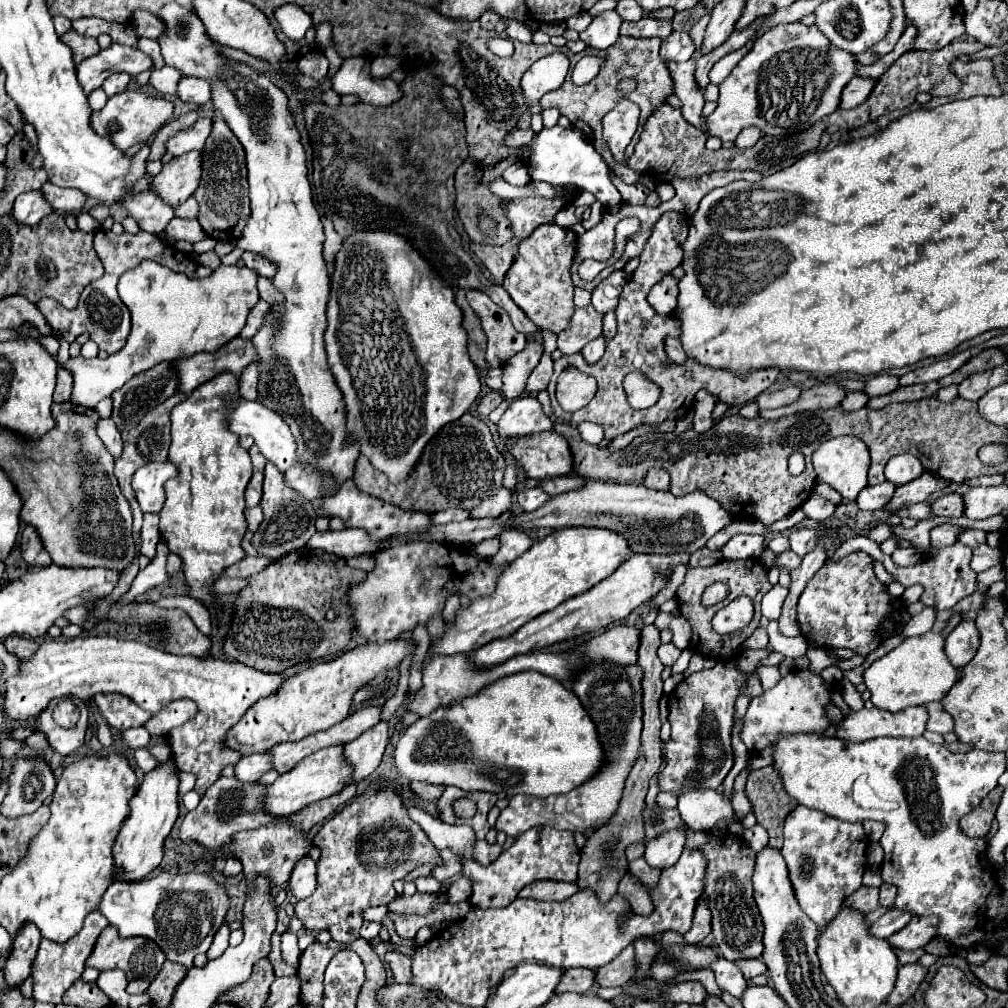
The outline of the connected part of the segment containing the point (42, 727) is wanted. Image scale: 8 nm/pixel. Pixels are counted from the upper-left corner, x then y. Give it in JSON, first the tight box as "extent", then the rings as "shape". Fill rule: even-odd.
{"extent":[9,696,89,756],"shape":[[[67,696],[67,698],[81,710],[81,718],[79,718],[79,722],[73,728],[61,728],[61,726],[57,726],[55,720],[53,720],[53,716],[51,716],[53,714],[53,708],[61,702],[61,698],[59,698],[59,700],[51,700],[49,708],[39,714],[37,724],[33,728],[13,730],[9,736],[11,738],[29,738],[35,732],[43,732],[55,752],[59,752],[63,756],[71,754],[73,750],[77,750],[79,746],[85,744],[85,732],[89,728],[89,722],[87,722],[87,702],[85,700],[79,700],[75,696]]]}

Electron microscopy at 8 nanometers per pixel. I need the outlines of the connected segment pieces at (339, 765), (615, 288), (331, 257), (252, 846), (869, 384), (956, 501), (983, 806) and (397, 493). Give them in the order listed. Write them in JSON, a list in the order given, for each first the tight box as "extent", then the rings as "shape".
[{"extent":[261,746,353,816],"shape":[[[343,746],[323,748],[323,750],[307,756],[305,760],[301,760],[291,772],[281,774],[273,784],[267,786],[261,808],[271,816],[289,816],[317,800],[323,800],[323,798],[329,798],[329,796],[341,792],[341,788],[347,784],[351,772],[353,772],[353,768],[343,760],[341,750],[343,750]]]},{"extent":[593,270,631,314],"shape":[[[617,270],[617,272],[613,272],[609,278],[605,278],[597,288],[595,288],[595,292],[593,292],[593,306],[595,306],[595,310],[599,312],[599,314],[607,314],[607,312],[611,312],[611,310],[615,310],[615,306],[617,306],[617,300],[619,300],[619,292],[621,292],[621,288],[623,288],[623,284],[629,280],[631,276],[625,272],[625,270]]]},{"extent":[321,218,343,276],"shape":[[[321,218],[323,222],[323,230],[325,230],[325,262],[327,262],[327,270],[333,276],[333,266],[335,266],[335,252],[341,250],[343,238],[335,232],[333,224],[329,218]]]},{"extent":[189,818,315,886],"shape":[[[275,818],[271,820],[269,824],[261,826],[261,828],[255,828],[255,830],[247,830],[247,832],[239,832],[231,838],[231,844],[225,844],[223,848],[217,848],[213,850],[213,854],[203,854],[203,856],[189,856],[189,862],[193,864],[207,864],[215,858],[215,854],[227,858],[227,856],[233,856],[237,858],[241,864],[243,864],[243,872],[245,872],[245,878],[249,880],[249,886],[251,886],[251,880],[253,876],[257,874],[263,874],[263,876],[271,876],[271,882],[273,886],[279,886],[281,882],[289,880],[293,868],[297,866],[297,862],[305,856],[311,854],[311,850],[315,848],[315,842],[313,838],[309,838],[309,832],[303,832],[299,830],[295,824],[291,824],[291,820],[287,818]]]},{"extent":[863,374,899,396],"shape":[[[879,374],[879,376],[873,376],[865,382],[863,386],[863,392],[867,396],[881,396],[881,394],[887,394],[887,392],[893,392],[895,388],[899,388],[899,378],[897,376],[891,376],[891,374]]]},{"extent":[931,494,963,518],"shape":[[[945,494],[943,498],[939,498],[931,504],[931,512],[935,516],[959,518],[959,516],[963,516],[963,498],[959,494]]]},{"extent":[959,786,1003,838],"shape":[[[997,786],[989,796],[983,798],[983,802],[977,808],[973,808],[967,816],[963,816],[959,820],[961,832],[965,832],[965,836],[969,836],[969,838],[985,838],[987,836],[991,822],[995,818],[995,812],[997,812],[1001,794],[1003,794],[1003,788]]]},{"extent":[353,412,505,514],"shape":[[[467,412],[459,420],[445,424],[427,442],[415,470],[403,482],[391,484],[383,472],[371,466],[367,456],[359,456],[353,482],[357,484],[359,492],[371,494],[373,498],[395,504],[403,510],[419,510],[433,514],[447,508],[475,508],[481,500],[495,496],[495,492],[501,488],[503,472],[505,458],[493,444],[491,430],[481,418]]]}]

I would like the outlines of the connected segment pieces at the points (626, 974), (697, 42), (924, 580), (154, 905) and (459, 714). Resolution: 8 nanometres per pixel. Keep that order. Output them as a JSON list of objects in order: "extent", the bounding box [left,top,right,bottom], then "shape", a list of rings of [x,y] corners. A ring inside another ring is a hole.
[{"extent":[595,944,635,986],"shape":[[[629,944],[611,964],[605,964],[603,968],[595,970],[595,982],[599,986],[623,986],[631,980],[635,972],[635,950],[633,944]]]},{"extent":[689,15,710,59],"shape":[[[706,15],[705,17],[701,18],[699,22],[697,22],[689,32],[693,43],[695,45],[695,52],[693,54],[693,57],[698,59],[701,57],[701,44],[703,42],[703,37],[705,34],[705,28],[707,27],[707,24],[709,23],[710,15]]]},{"extent":[833,536,977,610],"shape":[[[855,536],[855,538],[845,540],[845,542],[837,548],[837,552],[833,554],[833,558],[843,558],[845,554],[851,554],[851,552],[857,552],[857,550],[863,550],[863,552],[867,552],[871,558],[881,560],[883,566],[885,566],[885,570],[887,570],[899,584],[903,584],[903,586],[921,584],[921,586],[925,588],[925,592],[921,594],[919,602],[925,604],[925,606],[933,606],[933,608],[937,608],[937,610],[949,610],[949,608],[953,608],[961,598],[969,596],[969,594],[977,588],[977,582],[975,582],[977,574],[969,568],[971,548],[965,546],[965,544],[961,544],[961,542],[955,542],[953,546],[947,546],[947,548],[943,548],[943,550],[939,550],[935,556],[923,556],[923,560],[917,562],[915,566],[897,566],[897,564],[893,564],[891,556],[883,554],[881,548],[879,548],[875,542],[871,542],[871,540],[865,538],[865,536]]]},{"extent":[99,872,229,970],"shape":[[[161,872],[155,878],[147,878],[147,880],[133,882],[133,884],[113,882],[107,888],[107,892],[103,894],[103,900],[99,904],[99,912],[109,920],[109,924],[115,924],[119,928],[119,934],[123,938],[143,936],[143,938],[155,940],[171,962],[183,964],[187,970],[191,970],[193,958],[197,954],[205,954],[209,950],[215,932],[225,922],[227,910],[229,910],[229,894],[227,894],[227,890],[221,884],[217,884],[205,872],[189,872],[189,874]]]},{"extent":[395,672,603,798],"shape":[[[517,672],[511,676],[503,676],[495,680],[487,688],[481,688],[475,696],[463,698],[461,702],[453,702],[451,706],[439,706],[429,716],[417,718],[401,736],[395,748],[395,768],[401,776],[409,780],[419,780],[427,784],[443,784],[457,786],[465,792],[481,790],[481,792],[501,792],[501,782],[493,780],[487,774],[487,768],[509,768],[517,774],[511,774],[511,794],[529,794],[537,798],[545,798],[551,794],[567,794],[579,784],[587,782],[601,766],[603,748],[599,748],[599,740],[595,736],[595,724],[587,716],[579,698],[557,678],[539,674],[539,672]],[[451,724],[453,730],[459,730],[463,736],[463,754],[455,756],[447,748],[447,742],[441,740],[441,732]]]}]

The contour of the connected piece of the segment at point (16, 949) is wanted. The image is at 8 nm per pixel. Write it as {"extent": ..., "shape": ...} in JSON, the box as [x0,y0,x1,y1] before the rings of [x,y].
{"extent":[3,924,39,988],"shape":[[[27,924],[27,928],[23,928],[23,932],[19,932],[19,936],[13,940],[11,956],[3,966],[7,986],[19,988],[31,976],[31,964],[35,960],[39,942],[39,930],[33,924]]]}

